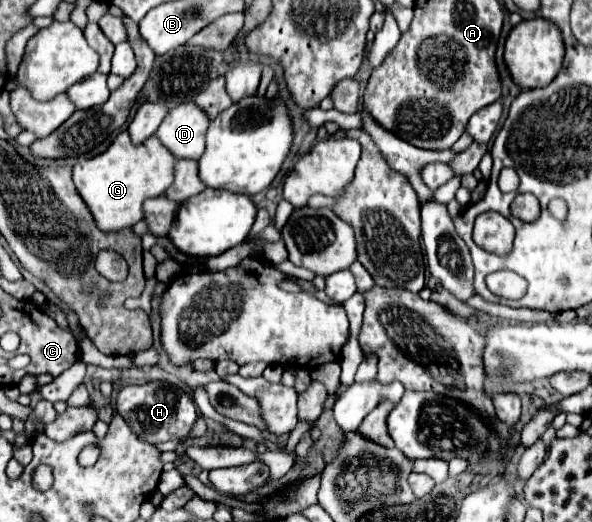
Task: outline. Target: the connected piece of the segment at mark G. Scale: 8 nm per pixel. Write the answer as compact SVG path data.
M121 131L105 153L93 159L83 159L73 167L75 187L95 215L95 221L99 221L101 229L133 227L145 217L145 199L163 195L171 187L173 179L175 155L171 155L171 151L167 151L155 135L145 143L135 145L127 131Z

